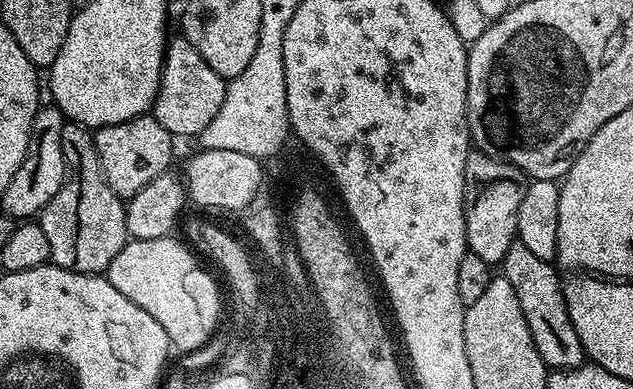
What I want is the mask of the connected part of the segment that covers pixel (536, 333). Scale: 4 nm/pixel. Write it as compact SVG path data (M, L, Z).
M515 242L500 263L500 269L502 269L502 276L513 284L523 316L526 318L527 327L530 328L530 336L534 339L535 347L544 365L552 370L572 369L583 365L586 355L581 340L574 331L573 322L570 320L555 265L540 260L525 245Z

